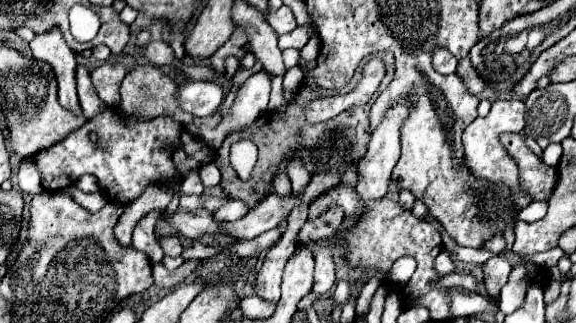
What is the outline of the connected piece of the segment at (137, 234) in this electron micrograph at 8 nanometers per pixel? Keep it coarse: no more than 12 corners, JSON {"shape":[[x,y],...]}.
{"shape":[[160,211],[148,213],[132,233],[132,247],[152,263],[164,257],[154,237]]}

